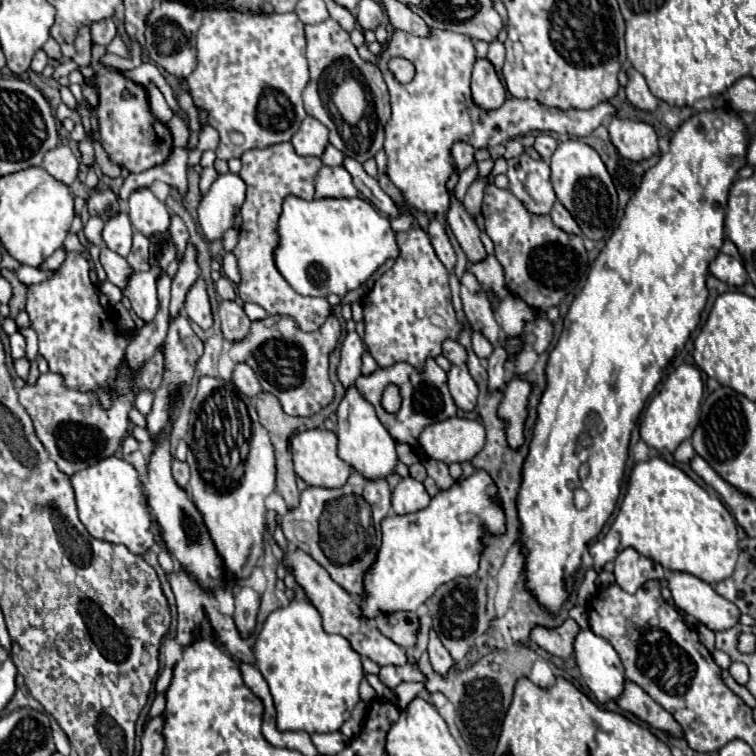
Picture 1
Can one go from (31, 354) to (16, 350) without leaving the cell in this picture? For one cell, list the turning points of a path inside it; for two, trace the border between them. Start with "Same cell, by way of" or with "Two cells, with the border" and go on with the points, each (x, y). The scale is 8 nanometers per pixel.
Two cells, with the border (20, 331), (26, 341), (25, 357)

